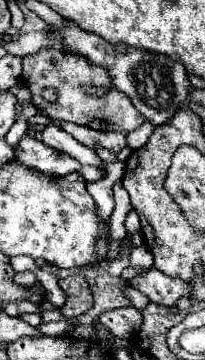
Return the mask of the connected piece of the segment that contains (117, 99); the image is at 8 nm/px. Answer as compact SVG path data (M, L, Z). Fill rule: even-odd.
M39 50L23 58L23 82L33 94L33 104L41 108L45 114L53 114L55 118L69 120L81 126L89 126L93 130L117 130L117 132L131 132L139 128L145 118L135 110L129 96L117 90L111 82L111 76L105 72L103 66L95 66L83 56L61 52L61 50ZM93 84L95 88L107 88L105 96L91 96L83 90L83 86ZM55 88L57 100L47 102L41 98L41 90Z

